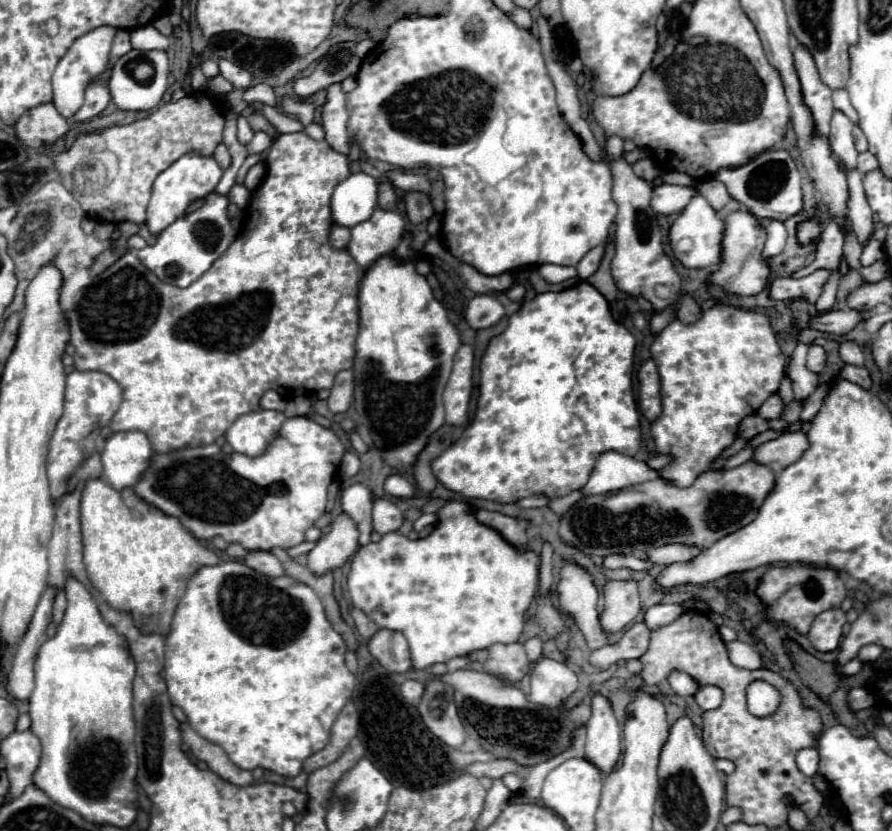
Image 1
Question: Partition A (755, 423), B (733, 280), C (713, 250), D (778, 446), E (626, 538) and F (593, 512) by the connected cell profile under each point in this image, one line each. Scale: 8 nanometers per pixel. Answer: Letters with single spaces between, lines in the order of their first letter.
A
B
C
D
E F

